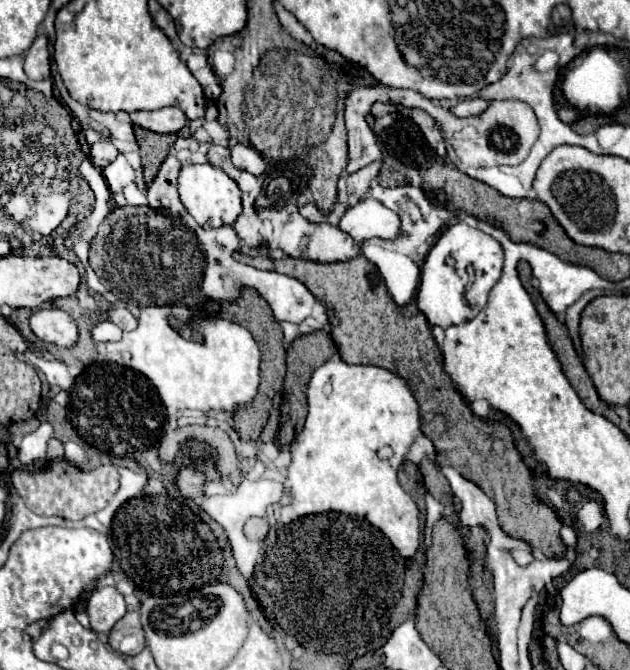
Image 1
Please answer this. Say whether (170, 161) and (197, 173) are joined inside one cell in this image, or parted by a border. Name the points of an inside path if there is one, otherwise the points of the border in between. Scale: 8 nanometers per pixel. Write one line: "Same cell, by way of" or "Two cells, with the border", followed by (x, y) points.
Two cells, with the border (182, 165), (178, 177), (178, 193), (181, 202), (183, 203), (183, 206), (185, 206), (186, 208), (186, 213)

